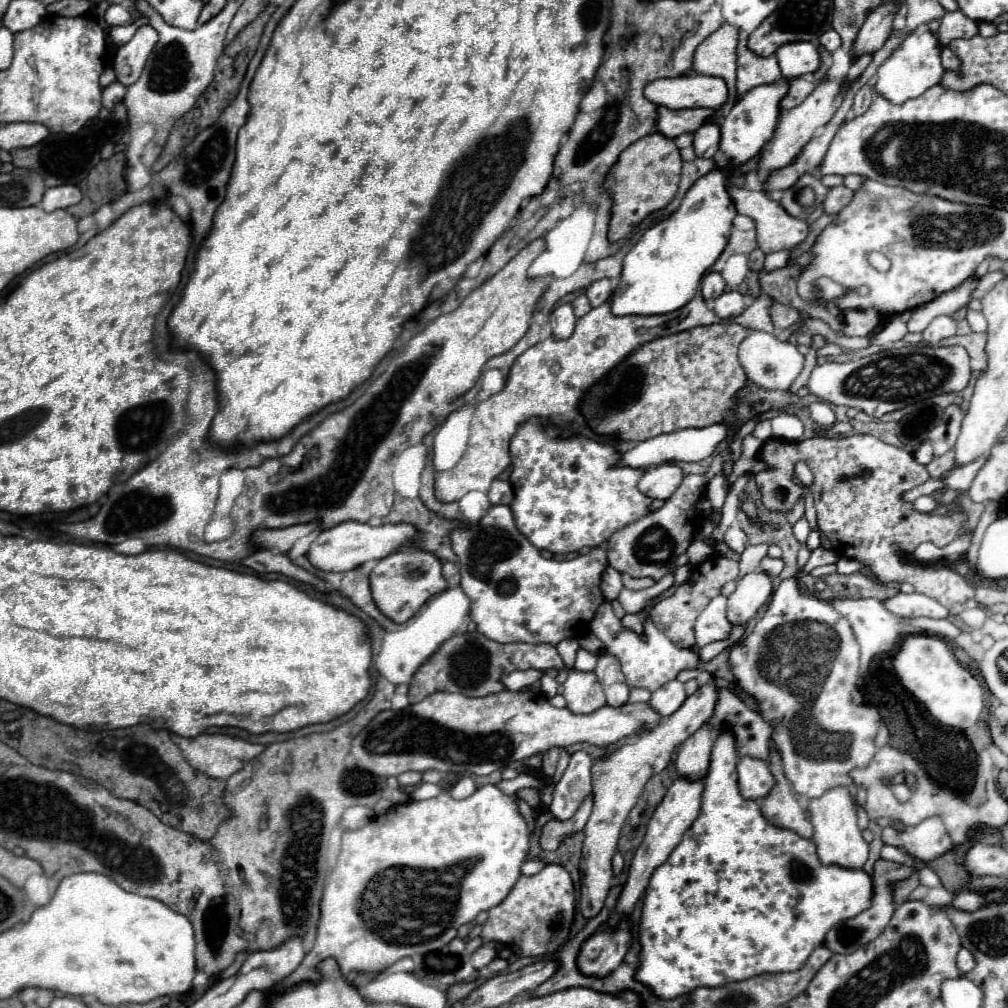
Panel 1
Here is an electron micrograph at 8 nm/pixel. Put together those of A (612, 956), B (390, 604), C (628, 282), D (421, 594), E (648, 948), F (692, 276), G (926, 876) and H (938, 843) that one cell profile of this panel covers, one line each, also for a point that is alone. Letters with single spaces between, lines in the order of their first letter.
A
B D
C F
E
G
H

